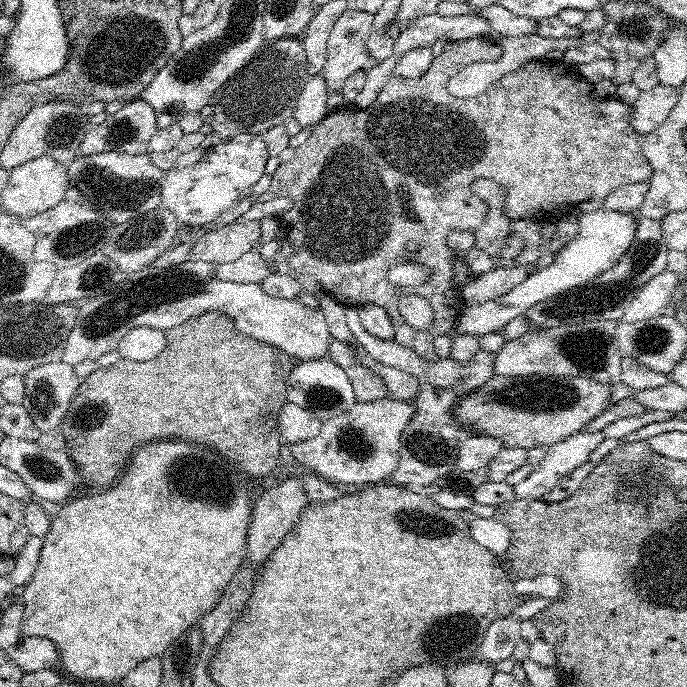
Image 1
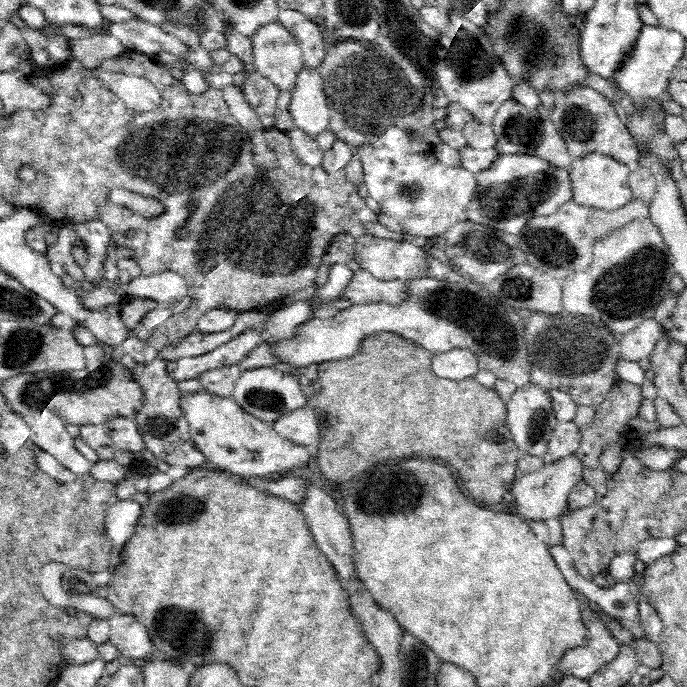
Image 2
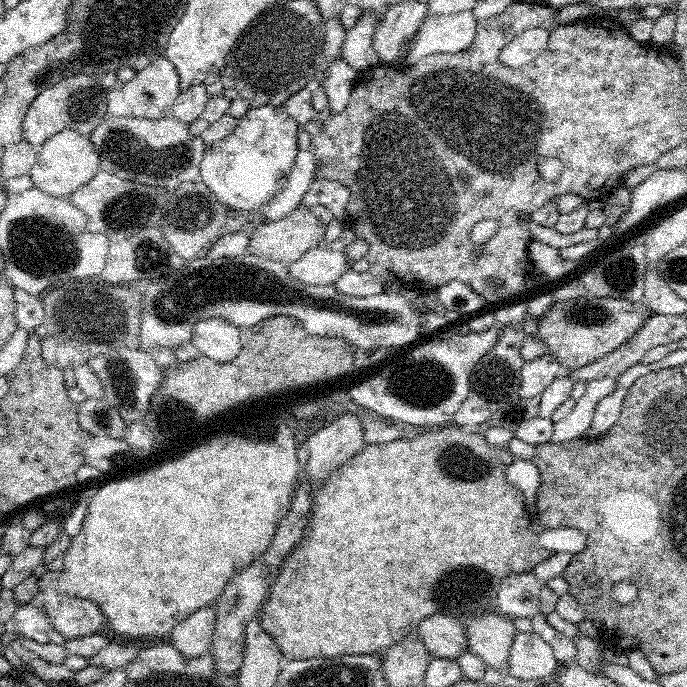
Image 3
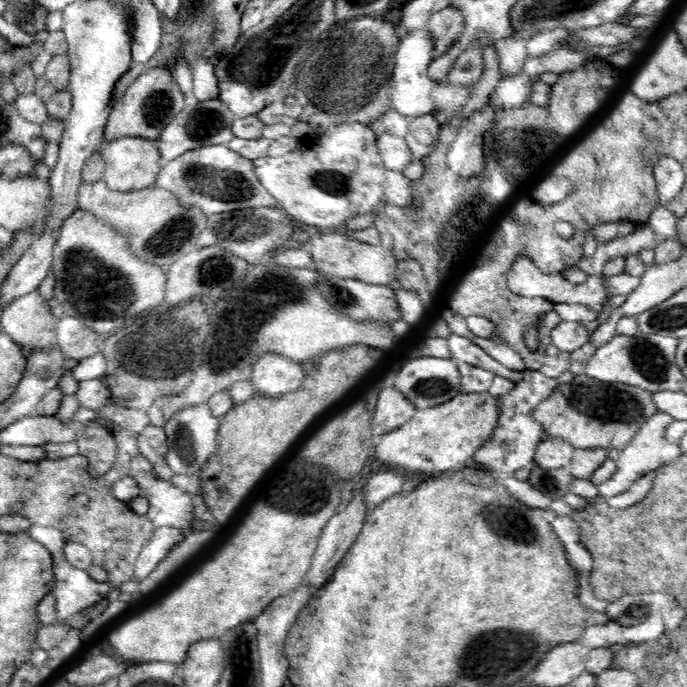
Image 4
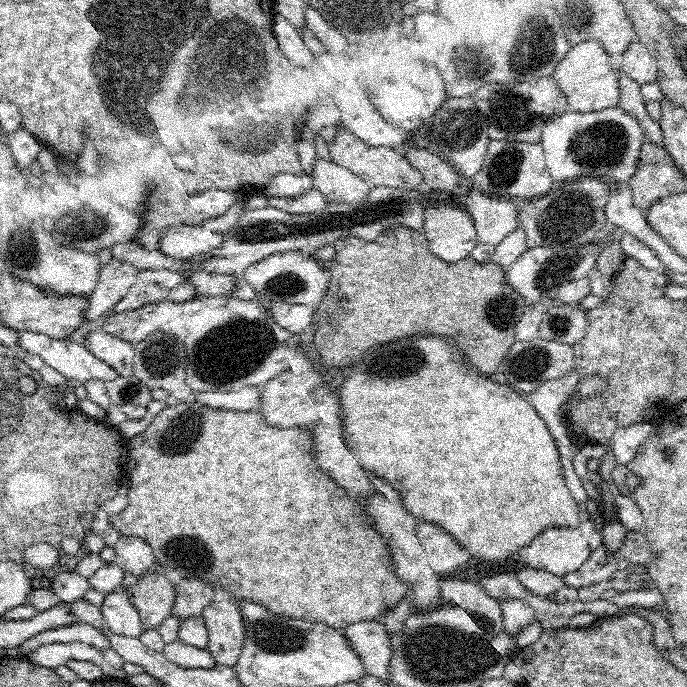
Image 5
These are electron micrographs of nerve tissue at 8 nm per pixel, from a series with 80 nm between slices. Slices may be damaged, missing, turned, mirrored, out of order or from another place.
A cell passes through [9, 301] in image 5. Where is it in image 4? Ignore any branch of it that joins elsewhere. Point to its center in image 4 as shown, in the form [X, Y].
[587, 412]

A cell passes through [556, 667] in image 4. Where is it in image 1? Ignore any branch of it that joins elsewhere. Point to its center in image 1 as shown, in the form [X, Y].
[499, 639]

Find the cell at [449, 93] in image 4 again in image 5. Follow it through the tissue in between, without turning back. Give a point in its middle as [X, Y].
[289, 38]

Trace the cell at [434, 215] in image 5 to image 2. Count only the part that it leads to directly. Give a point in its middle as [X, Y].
[453, 364]

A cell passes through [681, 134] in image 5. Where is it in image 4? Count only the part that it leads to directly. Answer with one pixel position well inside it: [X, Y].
[25, 320]

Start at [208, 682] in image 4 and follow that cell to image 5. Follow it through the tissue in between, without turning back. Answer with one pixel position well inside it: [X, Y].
[441, 555]

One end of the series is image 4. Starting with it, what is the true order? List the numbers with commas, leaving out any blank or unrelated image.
4, 2, 1, 3, 5

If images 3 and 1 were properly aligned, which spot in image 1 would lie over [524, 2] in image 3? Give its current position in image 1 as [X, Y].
[481, 34]

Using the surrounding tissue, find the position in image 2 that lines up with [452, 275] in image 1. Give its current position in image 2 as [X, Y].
[129, 285]

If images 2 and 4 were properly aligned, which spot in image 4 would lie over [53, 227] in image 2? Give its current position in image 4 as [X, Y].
[642, 238]

